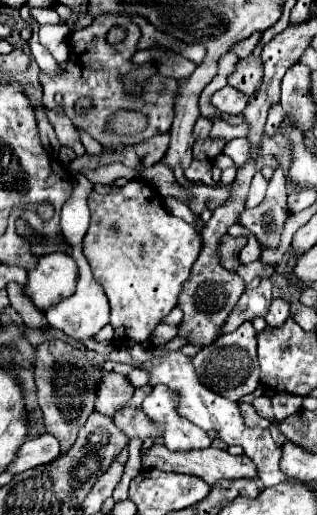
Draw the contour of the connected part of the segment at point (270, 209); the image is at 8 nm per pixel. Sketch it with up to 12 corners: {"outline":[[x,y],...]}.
{"outline":[[277,167],[263,203],[241,225],[263,251],[277,249],[289,209]]}

